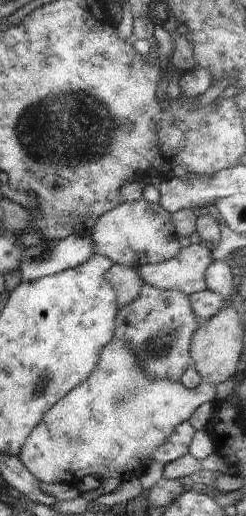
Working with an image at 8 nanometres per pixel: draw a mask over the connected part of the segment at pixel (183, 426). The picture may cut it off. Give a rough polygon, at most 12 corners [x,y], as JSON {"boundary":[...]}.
{"boundary":[[183,422],[155,452],[164,466],[189,452],[197,429]]}

